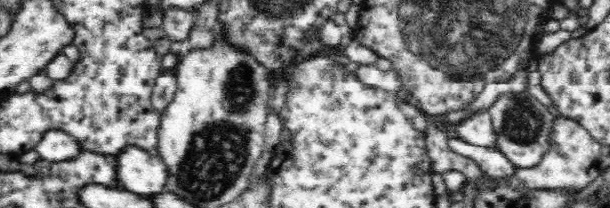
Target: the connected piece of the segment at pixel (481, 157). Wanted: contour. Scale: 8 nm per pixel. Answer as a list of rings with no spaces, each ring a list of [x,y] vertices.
[[[460,138],[448,139],[448,144],[453,151],[457,152],[457,155],[475,159],[479,167],[493,179],[501,181],[501,179],[509,179],[515,175],[517,167],[499,149],[469,145]]]

